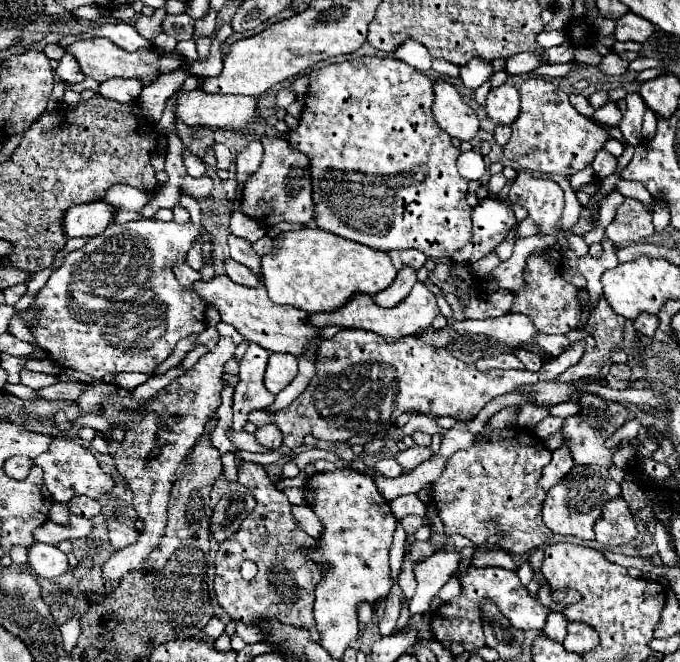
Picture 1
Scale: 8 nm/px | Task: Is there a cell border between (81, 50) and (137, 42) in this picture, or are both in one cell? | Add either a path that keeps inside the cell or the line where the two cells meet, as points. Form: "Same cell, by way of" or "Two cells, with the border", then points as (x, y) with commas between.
Two cells, with the border (64, 48), (70, 46), (75, 41), (95, 37), (110, 39), (116, 46), (130, 52), (151, 47)

